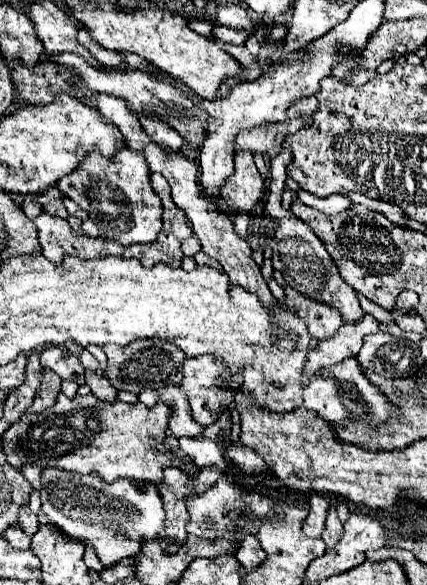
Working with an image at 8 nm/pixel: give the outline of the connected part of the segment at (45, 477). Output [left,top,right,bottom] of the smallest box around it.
[40,468,166,568]

